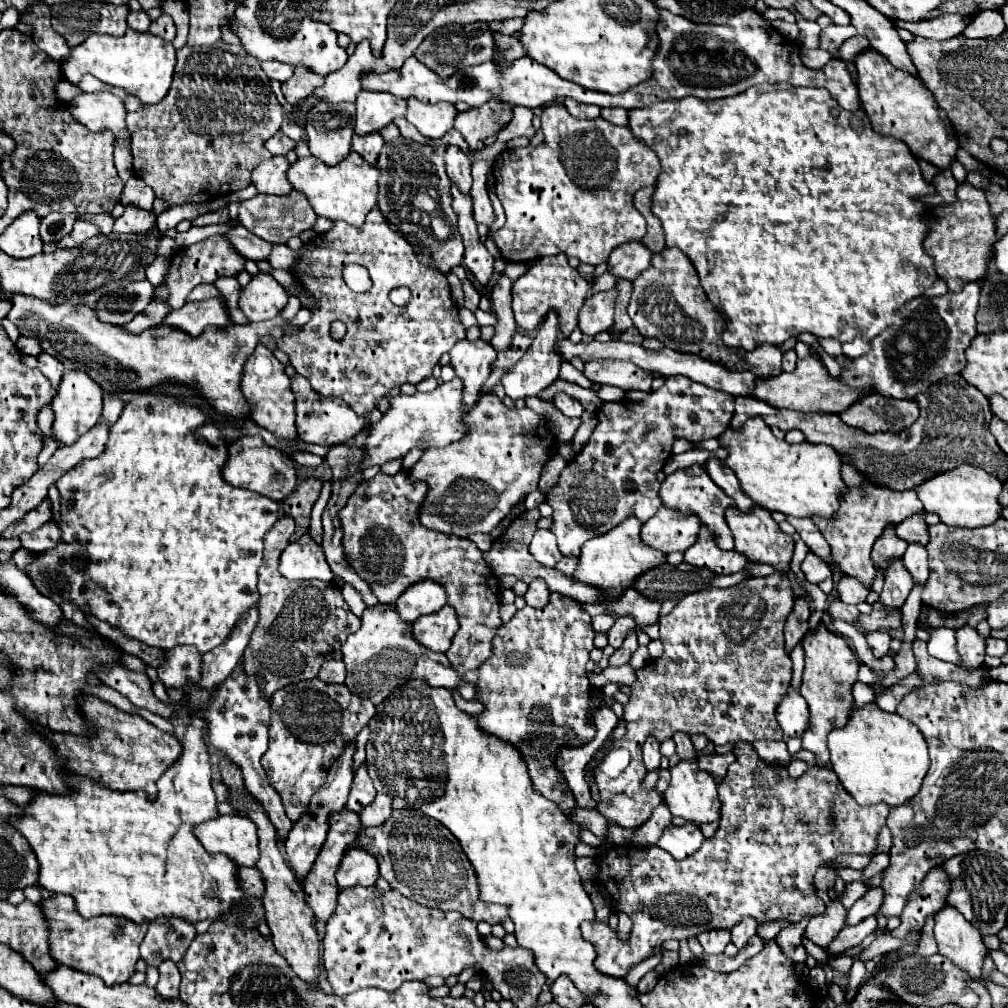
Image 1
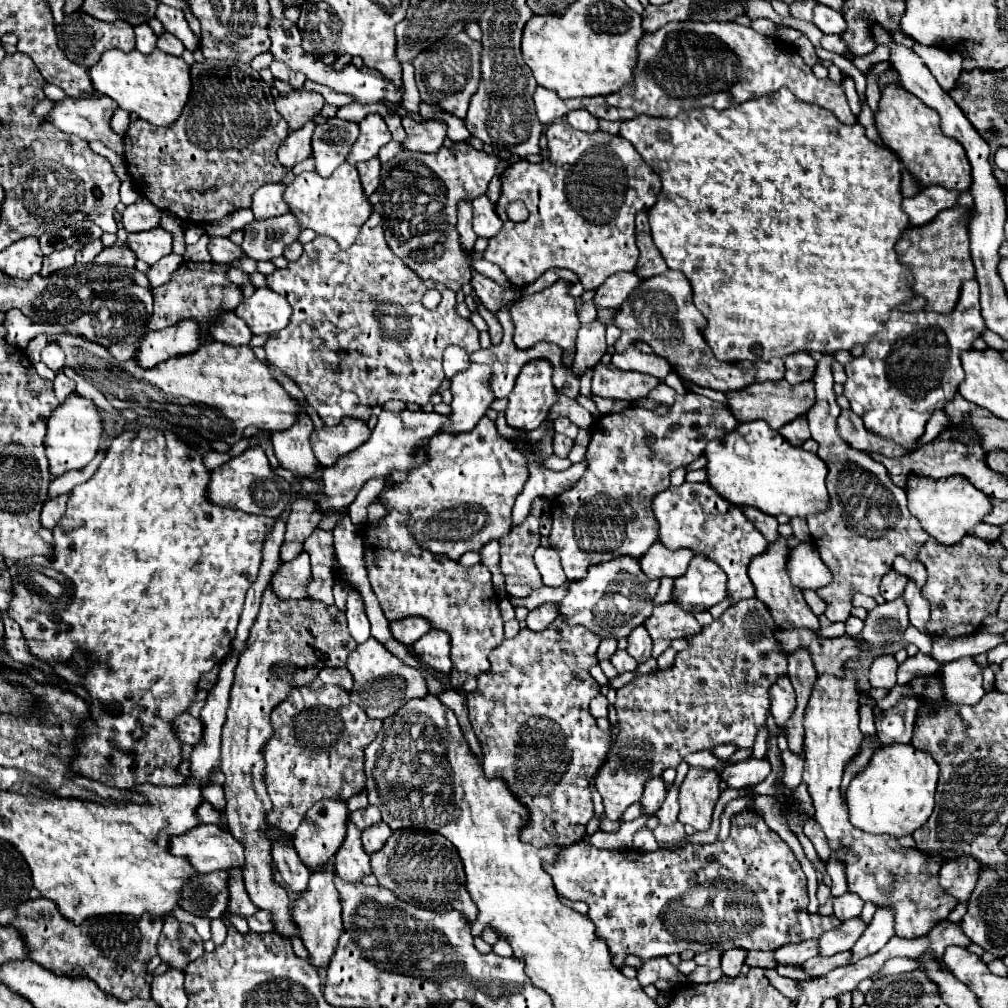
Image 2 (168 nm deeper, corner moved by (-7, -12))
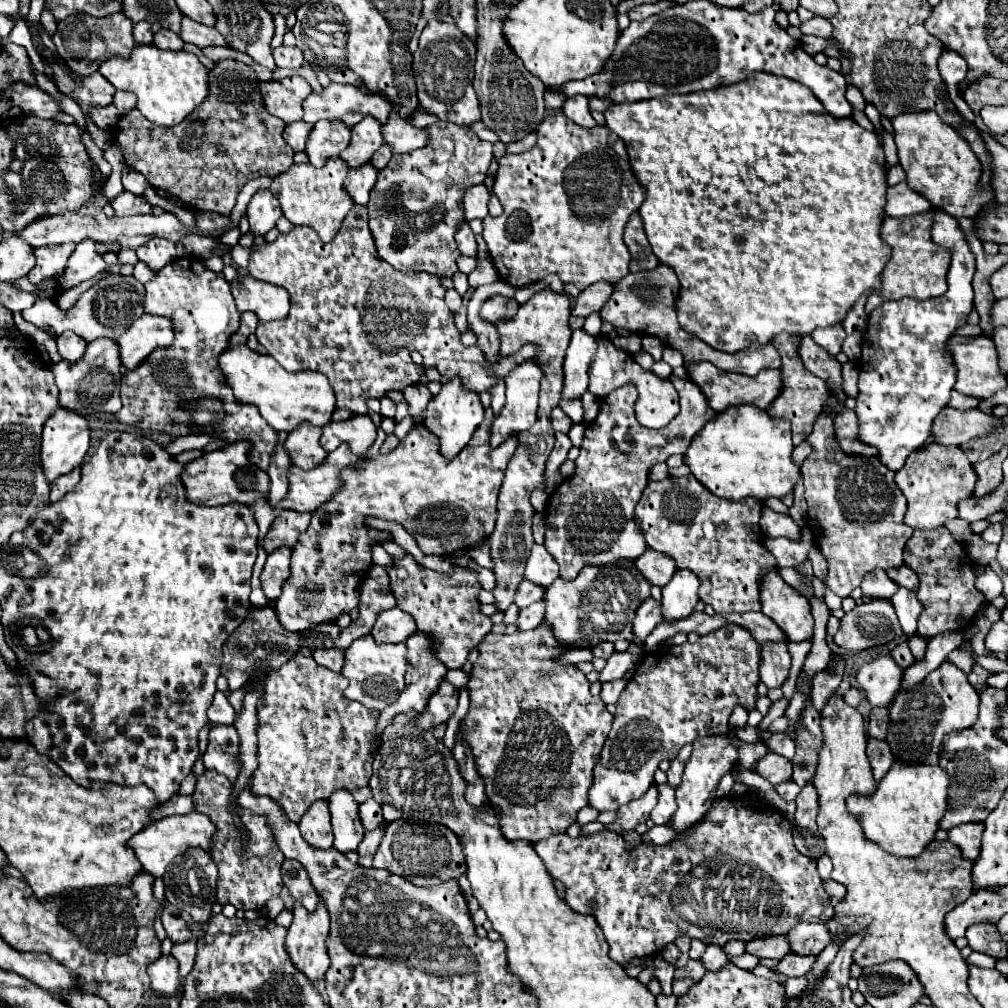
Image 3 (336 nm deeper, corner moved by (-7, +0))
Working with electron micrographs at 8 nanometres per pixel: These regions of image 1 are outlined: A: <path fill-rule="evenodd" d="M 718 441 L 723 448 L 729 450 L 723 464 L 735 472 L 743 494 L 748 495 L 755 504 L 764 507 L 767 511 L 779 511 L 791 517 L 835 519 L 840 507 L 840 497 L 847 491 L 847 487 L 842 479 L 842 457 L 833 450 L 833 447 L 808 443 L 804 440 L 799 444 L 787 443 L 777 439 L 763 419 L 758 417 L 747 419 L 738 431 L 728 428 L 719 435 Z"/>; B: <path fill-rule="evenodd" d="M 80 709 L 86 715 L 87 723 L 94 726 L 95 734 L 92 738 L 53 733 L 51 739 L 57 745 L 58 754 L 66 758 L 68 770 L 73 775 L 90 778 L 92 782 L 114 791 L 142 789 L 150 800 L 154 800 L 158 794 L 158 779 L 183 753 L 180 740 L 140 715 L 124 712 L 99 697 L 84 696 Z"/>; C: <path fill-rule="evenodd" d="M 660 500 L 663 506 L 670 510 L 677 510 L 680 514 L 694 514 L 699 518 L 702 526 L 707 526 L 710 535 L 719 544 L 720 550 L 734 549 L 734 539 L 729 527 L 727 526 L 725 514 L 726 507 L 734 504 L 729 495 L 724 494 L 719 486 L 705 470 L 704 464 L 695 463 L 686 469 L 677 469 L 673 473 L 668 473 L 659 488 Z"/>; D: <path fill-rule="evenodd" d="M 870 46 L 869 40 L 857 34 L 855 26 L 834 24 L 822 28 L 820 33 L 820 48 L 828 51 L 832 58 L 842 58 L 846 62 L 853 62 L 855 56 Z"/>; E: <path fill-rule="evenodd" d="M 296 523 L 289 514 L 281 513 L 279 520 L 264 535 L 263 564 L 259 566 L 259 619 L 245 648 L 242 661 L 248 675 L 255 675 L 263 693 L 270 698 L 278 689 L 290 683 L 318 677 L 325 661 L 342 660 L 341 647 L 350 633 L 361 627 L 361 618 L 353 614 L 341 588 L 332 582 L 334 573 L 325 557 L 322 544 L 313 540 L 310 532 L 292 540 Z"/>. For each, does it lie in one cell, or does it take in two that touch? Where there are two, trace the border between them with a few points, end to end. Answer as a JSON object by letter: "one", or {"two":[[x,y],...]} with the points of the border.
{"A":"one","B":"one","C":"one","D":{"two":[[857,35],[850,36],[838,47],[838,57]]},"E":{"two":[[292,540],[280,553],[278,571],[289,579],[319,579],[331,582]]}}

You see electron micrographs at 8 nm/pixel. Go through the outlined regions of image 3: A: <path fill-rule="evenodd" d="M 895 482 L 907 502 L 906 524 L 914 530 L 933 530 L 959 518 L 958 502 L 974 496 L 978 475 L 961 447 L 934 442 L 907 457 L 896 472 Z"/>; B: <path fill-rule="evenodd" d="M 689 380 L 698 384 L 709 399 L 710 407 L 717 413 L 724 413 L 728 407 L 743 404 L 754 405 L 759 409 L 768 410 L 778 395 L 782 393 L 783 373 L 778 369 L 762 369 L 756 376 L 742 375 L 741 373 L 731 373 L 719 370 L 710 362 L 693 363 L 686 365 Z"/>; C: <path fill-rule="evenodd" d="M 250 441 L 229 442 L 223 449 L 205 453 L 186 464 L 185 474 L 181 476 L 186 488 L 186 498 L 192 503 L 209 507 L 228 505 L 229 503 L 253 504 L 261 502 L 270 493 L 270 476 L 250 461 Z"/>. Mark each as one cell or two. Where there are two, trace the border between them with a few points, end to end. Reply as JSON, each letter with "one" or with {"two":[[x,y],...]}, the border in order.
{"A":"one","B":"one","C":"one"}

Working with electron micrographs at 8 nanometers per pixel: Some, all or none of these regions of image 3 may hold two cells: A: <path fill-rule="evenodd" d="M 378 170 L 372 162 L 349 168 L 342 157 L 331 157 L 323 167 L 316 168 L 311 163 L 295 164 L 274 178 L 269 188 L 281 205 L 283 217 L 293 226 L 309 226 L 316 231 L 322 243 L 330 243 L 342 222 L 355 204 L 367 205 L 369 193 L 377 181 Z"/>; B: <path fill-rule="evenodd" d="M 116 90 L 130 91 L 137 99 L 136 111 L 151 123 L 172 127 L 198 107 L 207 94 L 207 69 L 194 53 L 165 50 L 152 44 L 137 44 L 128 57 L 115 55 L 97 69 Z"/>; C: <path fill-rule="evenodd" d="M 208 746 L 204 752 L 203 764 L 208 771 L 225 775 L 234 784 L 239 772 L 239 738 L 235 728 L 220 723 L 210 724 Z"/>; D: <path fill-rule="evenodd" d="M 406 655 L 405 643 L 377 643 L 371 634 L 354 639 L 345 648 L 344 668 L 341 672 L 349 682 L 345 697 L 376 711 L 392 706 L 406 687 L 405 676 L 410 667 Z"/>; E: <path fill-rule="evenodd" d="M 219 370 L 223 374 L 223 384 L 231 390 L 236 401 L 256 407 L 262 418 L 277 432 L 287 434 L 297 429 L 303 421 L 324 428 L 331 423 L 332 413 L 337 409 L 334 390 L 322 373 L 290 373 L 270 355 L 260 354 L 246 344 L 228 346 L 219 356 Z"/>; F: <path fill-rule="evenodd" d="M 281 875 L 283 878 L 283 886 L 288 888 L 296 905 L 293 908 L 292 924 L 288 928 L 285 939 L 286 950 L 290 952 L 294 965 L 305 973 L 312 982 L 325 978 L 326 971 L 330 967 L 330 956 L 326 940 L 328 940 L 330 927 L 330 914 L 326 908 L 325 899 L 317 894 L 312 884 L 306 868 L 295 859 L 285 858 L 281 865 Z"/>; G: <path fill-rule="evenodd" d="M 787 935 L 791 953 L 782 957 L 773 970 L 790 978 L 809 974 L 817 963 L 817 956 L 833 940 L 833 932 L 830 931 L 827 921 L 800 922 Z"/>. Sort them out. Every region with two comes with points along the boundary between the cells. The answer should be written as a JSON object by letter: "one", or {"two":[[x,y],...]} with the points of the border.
{"A":{"two":[[349,168],[344,179],[344,188],[355,203]]},"B":"one","C":"one","D":"one","E":"one","F":{"two":[[318,894],[317,903],[313,910],[308,910],[300,902],[296,903]]},"G":{"two":[[791,952],[813,954],[816,956]]}}

